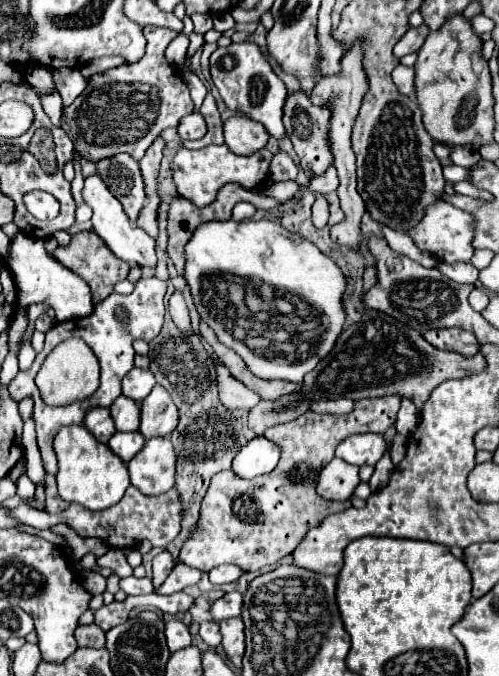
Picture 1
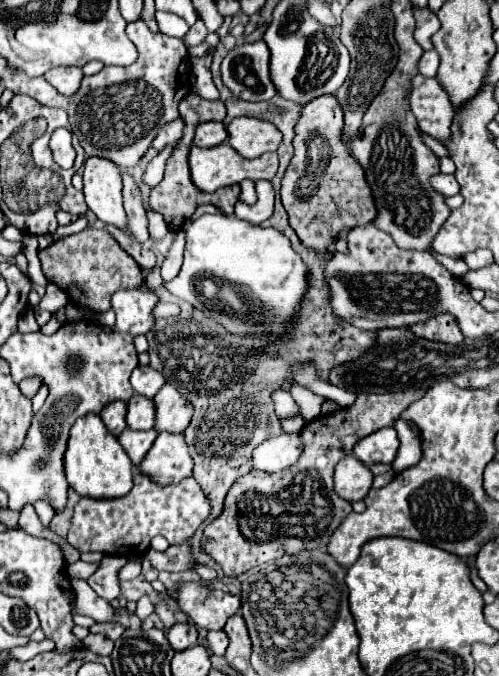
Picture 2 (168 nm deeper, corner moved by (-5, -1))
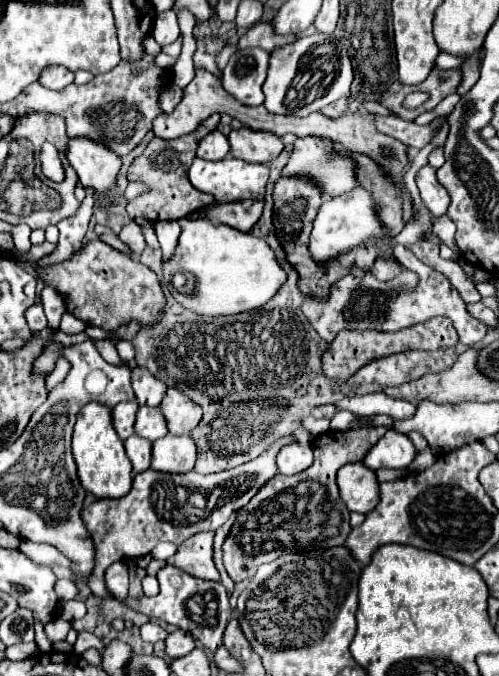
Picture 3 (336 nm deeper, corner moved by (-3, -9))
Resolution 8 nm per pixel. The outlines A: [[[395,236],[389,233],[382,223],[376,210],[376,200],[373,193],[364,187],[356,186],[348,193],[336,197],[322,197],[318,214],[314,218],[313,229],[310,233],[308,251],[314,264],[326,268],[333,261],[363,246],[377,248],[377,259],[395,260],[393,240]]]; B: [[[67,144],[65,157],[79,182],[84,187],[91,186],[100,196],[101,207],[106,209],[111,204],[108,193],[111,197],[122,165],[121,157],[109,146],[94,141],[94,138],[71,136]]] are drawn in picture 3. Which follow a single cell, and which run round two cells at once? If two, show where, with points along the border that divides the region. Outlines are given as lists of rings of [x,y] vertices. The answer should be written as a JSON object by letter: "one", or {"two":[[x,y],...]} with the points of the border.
{"A":"one","B":"one"}

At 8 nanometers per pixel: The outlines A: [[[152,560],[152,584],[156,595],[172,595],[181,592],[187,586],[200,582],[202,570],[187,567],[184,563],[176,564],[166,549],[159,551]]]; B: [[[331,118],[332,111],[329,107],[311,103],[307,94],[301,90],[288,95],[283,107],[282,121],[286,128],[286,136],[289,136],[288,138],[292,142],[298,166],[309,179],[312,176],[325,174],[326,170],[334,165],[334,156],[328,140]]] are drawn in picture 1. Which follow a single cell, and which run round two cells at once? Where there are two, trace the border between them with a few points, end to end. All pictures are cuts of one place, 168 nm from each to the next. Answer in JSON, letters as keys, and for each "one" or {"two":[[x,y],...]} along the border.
{"A":{"two":[[177,564],[160,586],[154,589]]},"B":"one"}

